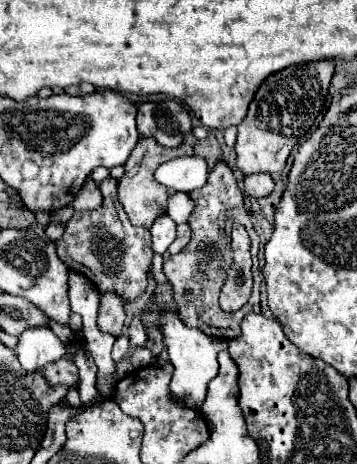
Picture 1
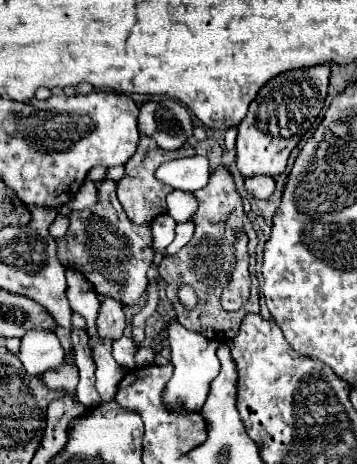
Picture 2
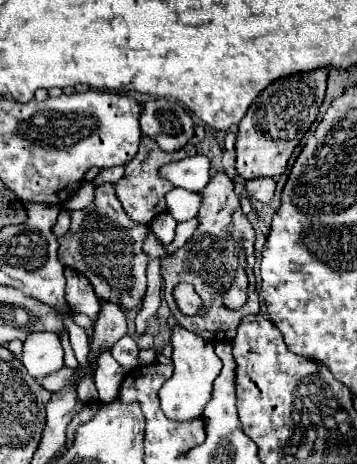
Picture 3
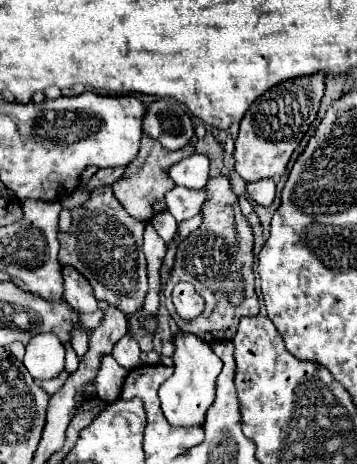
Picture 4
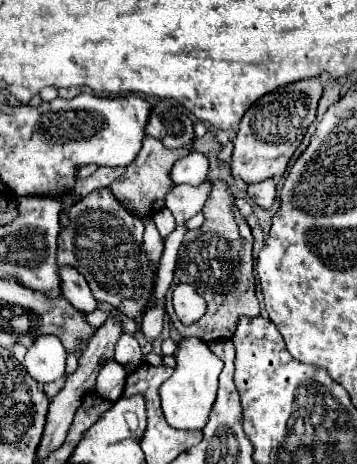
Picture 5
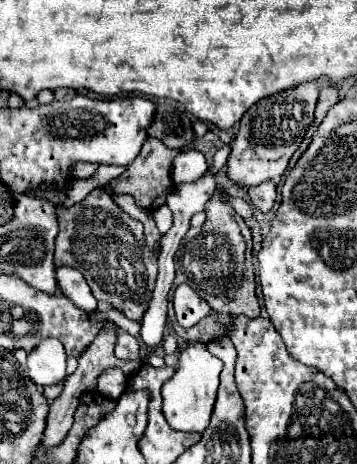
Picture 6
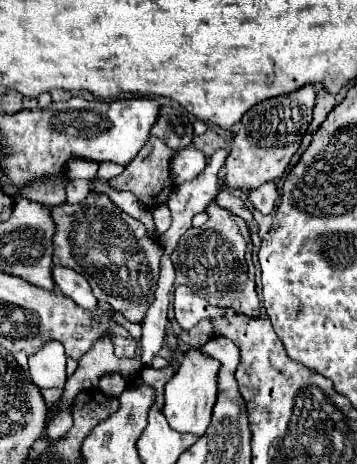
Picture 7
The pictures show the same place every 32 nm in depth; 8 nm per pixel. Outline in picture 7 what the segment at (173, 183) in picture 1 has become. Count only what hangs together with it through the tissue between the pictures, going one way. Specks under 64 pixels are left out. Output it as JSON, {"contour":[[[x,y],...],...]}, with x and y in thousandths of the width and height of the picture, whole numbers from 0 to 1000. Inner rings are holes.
{"contour":[[[527,315],[504,328],[493,328],[493,336],[482,341],[482,392],[515,397],[527,388],[543,388],[577,358],[577,341],[566,332],[566,323]]]}

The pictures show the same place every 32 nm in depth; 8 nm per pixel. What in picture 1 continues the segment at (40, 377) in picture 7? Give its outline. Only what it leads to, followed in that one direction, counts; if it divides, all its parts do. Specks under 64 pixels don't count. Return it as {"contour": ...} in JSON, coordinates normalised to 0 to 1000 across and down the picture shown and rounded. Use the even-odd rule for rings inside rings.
{"contour":[[[78,707],[56,724],[45,763],[73,802],[112,802],[123,789],[168,776],[185,750],[140,707]]]}

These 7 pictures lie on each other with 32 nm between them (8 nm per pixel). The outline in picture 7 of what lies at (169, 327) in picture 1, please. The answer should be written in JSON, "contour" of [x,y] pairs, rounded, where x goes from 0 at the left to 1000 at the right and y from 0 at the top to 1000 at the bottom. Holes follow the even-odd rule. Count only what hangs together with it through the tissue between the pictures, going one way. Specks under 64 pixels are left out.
{"contour":[[[538,750],[515,763],[487,815],[465,828],[465,871],[459,892],[471,914],[493,931],[532,931],[543,940],[566,940],[588,918],[594,875],[605,866],[605,802],[616,784],[583,767],[566,767],[555,750]]]}

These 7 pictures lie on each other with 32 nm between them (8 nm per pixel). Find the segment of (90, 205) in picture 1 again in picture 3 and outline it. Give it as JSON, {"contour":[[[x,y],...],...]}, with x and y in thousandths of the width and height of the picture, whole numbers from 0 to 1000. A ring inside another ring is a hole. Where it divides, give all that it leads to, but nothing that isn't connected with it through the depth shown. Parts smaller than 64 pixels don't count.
{"contour":[[[235,392],[235,397],[224,401],[224,409],[218,409],[202,427],[185,431],[179,448],[185,448],[185,453],[218,453],[218,448],[235,448],[252,431],[263,431],[263,401],[258,401],[252,392]]]}

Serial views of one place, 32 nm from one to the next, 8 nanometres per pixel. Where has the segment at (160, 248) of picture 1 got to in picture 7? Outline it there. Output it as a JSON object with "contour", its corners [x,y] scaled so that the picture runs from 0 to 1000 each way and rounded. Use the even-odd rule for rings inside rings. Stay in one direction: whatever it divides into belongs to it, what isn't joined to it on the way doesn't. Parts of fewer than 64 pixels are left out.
{"contour":[[[454,440],[448,448],[420,448],[420,461],[431,470],[431,487],[437,487],[443,509],[459,504],[476,491],[476,453],[471,453],[471,444]]]}

